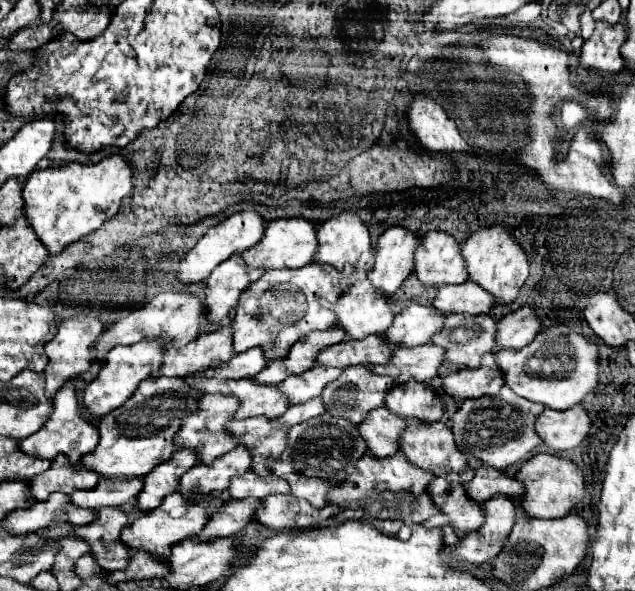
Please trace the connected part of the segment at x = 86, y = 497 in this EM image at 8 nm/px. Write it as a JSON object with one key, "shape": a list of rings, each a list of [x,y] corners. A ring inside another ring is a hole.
{"shape":[[[100,478],[98,486],[92,490],[78,490],[70,496],[70,502],[80,508],[98,510],[102,506],[118,508],[126,502],[132,502],[142,488],[142,478],[132,480],[106,480]]]}

